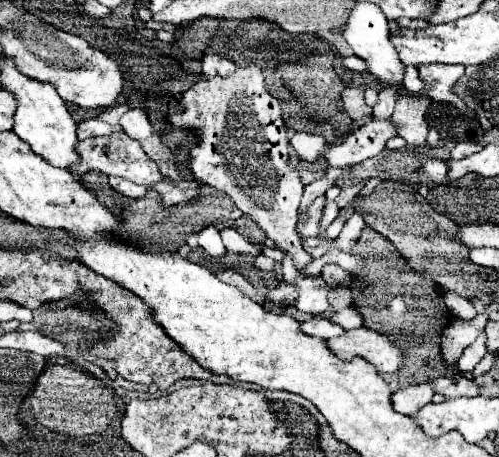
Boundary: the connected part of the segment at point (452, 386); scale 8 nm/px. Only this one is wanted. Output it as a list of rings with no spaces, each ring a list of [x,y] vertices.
[[[462,374],[446,376],[446,378],[436,378],[434,380],[434,388],[436,388],[438,394],[442,394],[446,398],[460,398],[460,396],[474,398],[474,396],[480,396],[480,390],[474,384],[474,380],[468,380]]]

